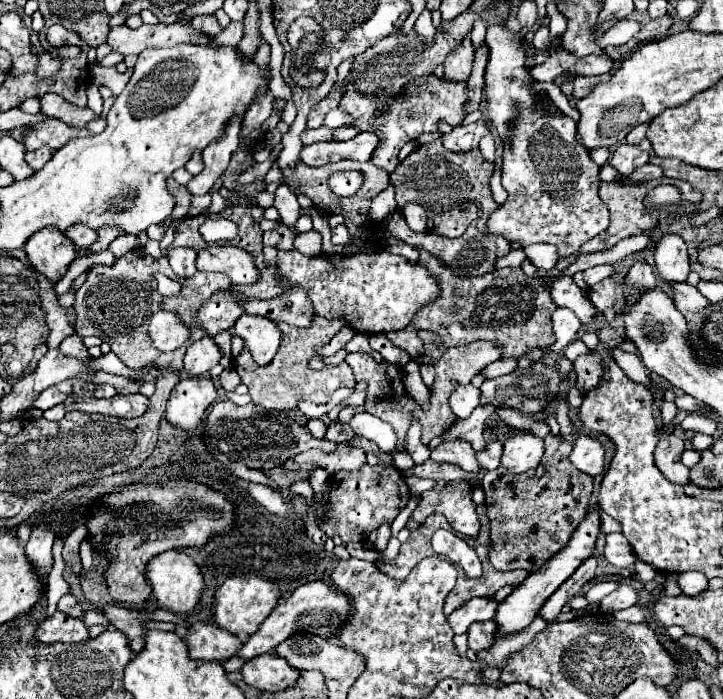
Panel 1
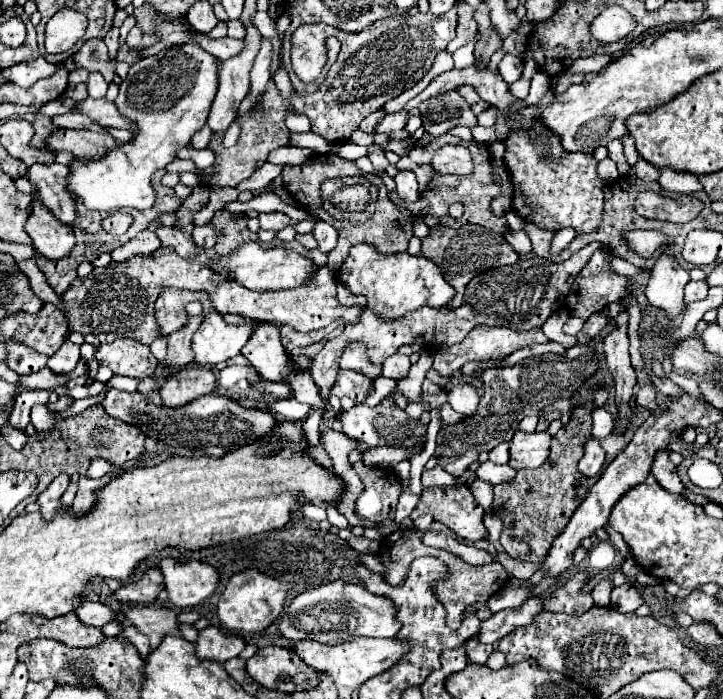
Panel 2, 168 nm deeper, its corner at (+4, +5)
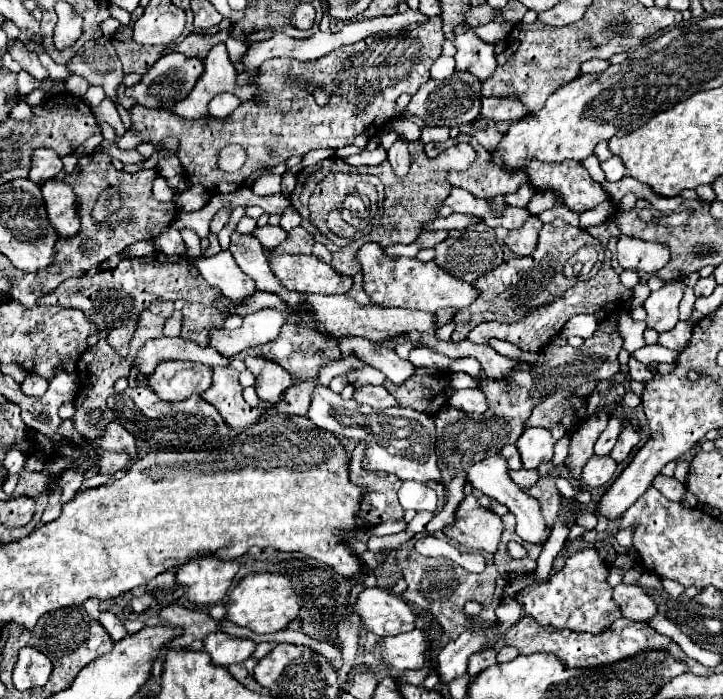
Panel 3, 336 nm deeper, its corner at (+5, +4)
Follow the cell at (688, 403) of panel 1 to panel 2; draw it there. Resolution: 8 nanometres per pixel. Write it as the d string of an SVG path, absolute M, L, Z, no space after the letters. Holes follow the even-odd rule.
M651 374L651 380L653 380L653 384L657 386L657 390L661 392L661 394L665 394L665 396L683 396L683 390L673 382L673 380L669 380L669 378L663 378L663 380L659 380L659 378L655 378L653 374Z

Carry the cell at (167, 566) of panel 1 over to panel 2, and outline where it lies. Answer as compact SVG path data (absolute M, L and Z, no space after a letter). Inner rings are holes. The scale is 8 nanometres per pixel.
M163 558L159 562L169 602L177 608L187 608L209 598L219 582L219 572L199 560Z

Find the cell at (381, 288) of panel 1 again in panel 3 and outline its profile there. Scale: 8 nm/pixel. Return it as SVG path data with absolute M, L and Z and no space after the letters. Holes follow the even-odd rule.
M366 243L358 251L358 261L364 271L364 291L370 295L372 303L382 307L404 307L420 309L428 313L438 313L440 309L462 309L478 297L478 289L462 279L456 279L442 271L434 261L422 263L418 259L390 259L382 253L382 247L376 243Z

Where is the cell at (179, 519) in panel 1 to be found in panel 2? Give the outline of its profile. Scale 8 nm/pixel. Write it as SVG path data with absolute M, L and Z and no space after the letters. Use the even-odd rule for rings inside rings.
M143 574L141 580L121 586L113 596L119 602L137 602L137 604L151 604L159 592L163 590L163 576L161 574Z

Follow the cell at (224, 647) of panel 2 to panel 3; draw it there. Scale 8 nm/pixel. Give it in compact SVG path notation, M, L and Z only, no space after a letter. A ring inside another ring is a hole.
M210 633L204 639L204 651L210 653L212 663L228 667L232 663L242 663L252 657L256 643L250 639L238 639L228 633Z

